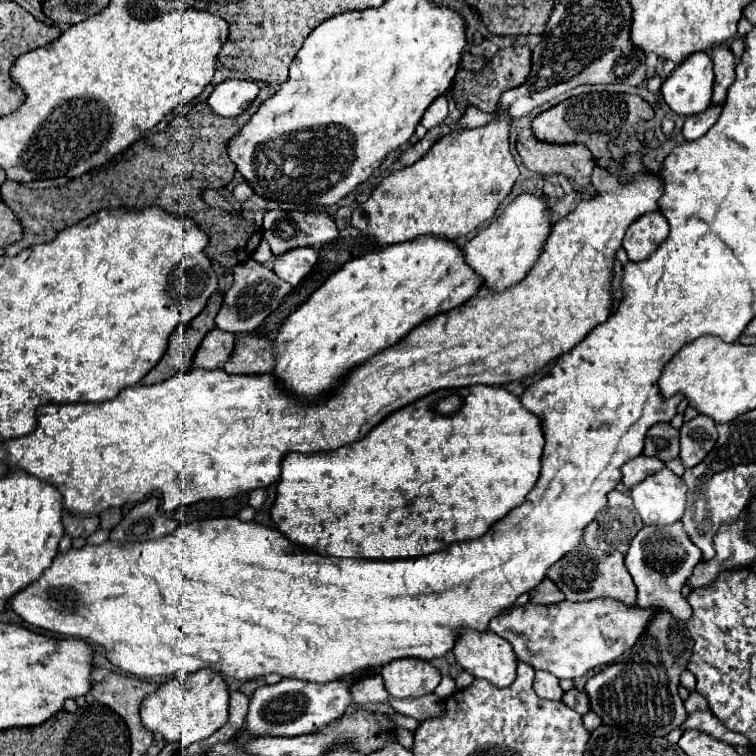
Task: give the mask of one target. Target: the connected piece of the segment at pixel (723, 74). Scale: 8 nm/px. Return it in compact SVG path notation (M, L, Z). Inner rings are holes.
M721 44L713 48L713 64L715 64L715 86L711 104L723 104L729 86L735 80L735 56L731 54L729 46Z

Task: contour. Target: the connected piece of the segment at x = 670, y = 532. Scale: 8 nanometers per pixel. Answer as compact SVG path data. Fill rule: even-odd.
M673 522L671 526L663 528L645 526L643 530L639 530L625 554L625 566L637 586L637 606L647 608L651 604L657 604L673 612L677 620L687 622L693 614L689 602L681 596L681 588L699 560L701 550L689 540L681 522Z

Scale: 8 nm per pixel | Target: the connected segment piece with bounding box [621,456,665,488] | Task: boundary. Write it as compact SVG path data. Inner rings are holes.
M637 456L637 458L629 460L621 468L621 472L623 472L623 484L631 488L631 486L635 486L637 482L645 480L649 474L653 474L653 472L657 472L661 468L665 468L665 462L663 460L649 458L649 456Z

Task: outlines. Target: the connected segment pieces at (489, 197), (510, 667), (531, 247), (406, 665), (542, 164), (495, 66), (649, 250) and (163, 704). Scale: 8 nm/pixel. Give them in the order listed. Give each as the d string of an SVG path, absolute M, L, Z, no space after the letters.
M501 116L489 126L457 132L443 136L421 160L413 166L397 170L389 174L369 196L367 202L359 204L351 214L351 226L373 238L377 248L385 248L391 244L401 244L413 240L417 236L435 234L447 240L455 240L473 232L479 224L489 220L497 206L511 192L515 180L519 178L519 168L515 164L513 154L509 152L509 116Z
M465 632L455 648L457 664L475 678L485 678L497 688L507 688L517 676L517 656L513 646L495 632Z
M521 194L505 208L505 212L495 222L491 222L485 230L481 230L465 244L463 256L465 262L483 278L485 288L501 292L525 278L525 272L529 272L533 260L537 260L537 252L541 252L541 246L545 246L545 236L549 232L551 222L545 198Z
M403 658L381 668L385 688L395 698L411 698L431 694L439 682L441 672L425 660Z
M529 127L518 135L516 149L527 170L535 174L563 174L581 188L589 186L595 162L585 146L545 144L535 138Z
M509 46L499 50L481 72L469 72L461 70L455 78L455 94L459 94L459 104L475 104L483 112L493 112L499 104L499 98L503 92L521 86L531 70L531 50L527 46Z
M655 210L643 214L627 228L623 248L629 260L637 262L637 258L649 258L667 236L669 236L669 224L665 216L659 210Z
M195 672L183 680L171 680L161 684L153 694L149 694L141 704L141 724L153 732L161 734L165 742L177 742L181 746L191 746L199 740L209 738L217 728L221 728L229 716L229 690L217 672Z

